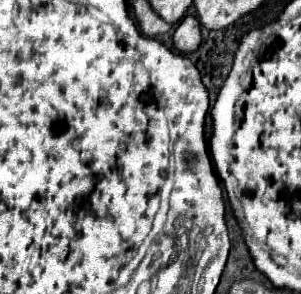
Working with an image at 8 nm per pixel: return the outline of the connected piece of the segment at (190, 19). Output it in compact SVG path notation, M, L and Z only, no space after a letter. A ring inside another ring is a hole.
M186 16L174 32L174 48L182 54L190 54L200 46L200 22L194 16Z

